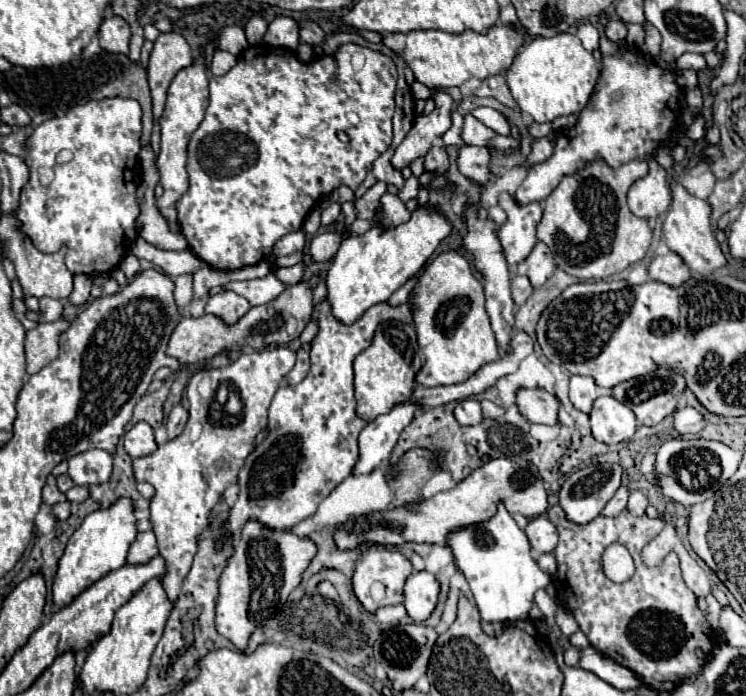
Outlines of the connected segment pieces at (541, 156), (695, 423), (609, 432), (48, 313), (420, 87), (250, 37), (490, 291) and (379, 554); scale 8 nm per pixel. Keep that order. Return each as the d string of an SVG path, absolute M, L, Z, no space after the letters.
M542 137L542 139L534 141L528 163L534 165L534 163L540 163L540 161L548 159L552 155L552 149L554 149L554 137Z
M686 407L674 413L674 427L678 433L698 433L704 425L706 419L694 407Z
M602 395L594 401L590 411L592 433L602 443L620 443L630 439L636 433L636 417L630 407L624 407L612 395Z
M42 297L40 299L40 321L48 323L48 321L56 321L62 317L62 303L50 297Z
M416 81L412 85L412 93L414 97L420 99L432 99L436 107L430 115L422 115L416 119L402 145L396 149L392 157L392 165L396 169L402 169L404 165L412 163L418 157L424 157L432 147L432 143L450 129L450 113L452 113L454 99L444 89L424 87L424 83Z
M254 14L244 27L247 41L260 43L268 29L269 22L259 14Z
M470 207L470 209L466 211L466 228L467 232L464 236L464 247L474 253L476 267L478 267L478 271L480 271L480 273L484 275L484 279L486 279L486 285L484 285L484 291L486 291L486 311L488 311L490 321L492 321L494 337L496 337L498 345L502 347L502 351L508 353L508 351L510 351L512 331L514 331L514 301L512 301L512 295L510 295L508 265L506 265L506 259L504 259L504 255L502 255L500 241L498 241L498 237L496 237L496 225L494 225L492 221L480 221L478 215L476 215L476 209Z
M370 547L356 561L356 571L354 571L354 577L352 577L354 595L362 603L362 607L370 613L374 613L378 607L398 605L404 599L402 597L404 595L404 581L410 573L412 573L412 565L402 553L388 551L388 549L382 549L382 547Z

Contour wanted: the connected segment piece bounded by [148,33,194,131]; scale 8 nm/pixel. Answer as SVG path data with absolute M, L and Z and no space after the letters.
M160 33L160 37L154 41L154 49L150 53L150 65L148 65L148 85L150 95L154 103L154 131L158 131L158 119L164 111L166 91L174 75L188 67L194 61L192 49L186 43L186 39L178 33Z

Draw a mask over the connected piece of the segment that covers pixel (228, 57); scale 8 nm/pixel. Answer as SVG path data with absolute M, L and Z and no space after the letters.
M216 49L212 63L210 63L210 71L212 71L212 75L226 75L234 65L236 65L236 57L232 53Z

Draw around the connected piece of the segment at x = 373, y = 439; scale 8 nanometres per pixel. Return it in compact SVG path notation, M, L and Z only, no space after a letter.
M406 401L396 405L390 413L370 421L358 437L360 459L354 467L354 473L376 471L380 463L392 453L392 447L396 445L400 431L404 431L404 427L412 423L416 411L420 411L420 407L416 407L416 403Z

